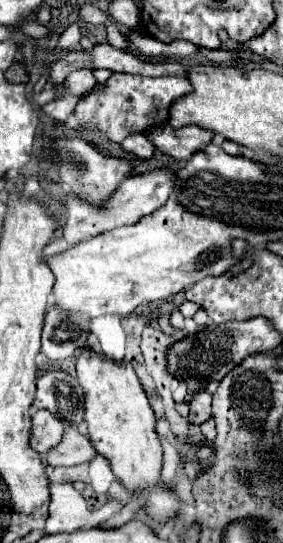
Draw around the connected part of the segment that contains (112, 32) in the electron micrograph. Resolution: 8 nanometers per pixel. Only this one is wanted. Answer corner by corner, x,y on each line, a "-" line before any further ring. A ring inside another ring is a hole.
115,22
111,24
111,26
107,26
107,42
111,44
111,46
115,46
115,48
119,48
119,50
127,50
127,46
129,46
129,42
127,38
125,38
125,34
122,34

